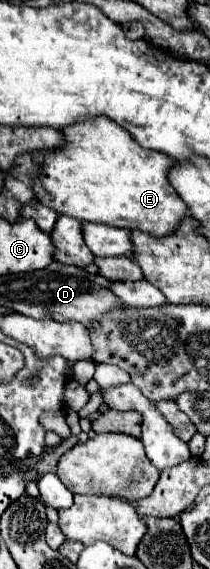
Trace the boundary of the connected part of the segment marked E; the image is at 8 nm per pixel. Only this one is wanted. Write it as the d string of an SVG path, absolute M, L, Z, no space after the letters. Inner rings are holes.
M105 117L85 119L67 127L65 139L65 147L43 155L35 181L35 193L43 205L79 221L105 223L129 231L139 229L155 237L171 235L187 217L189 209L169 183L169 171L175 165L169 155L143 149L129 131Z

